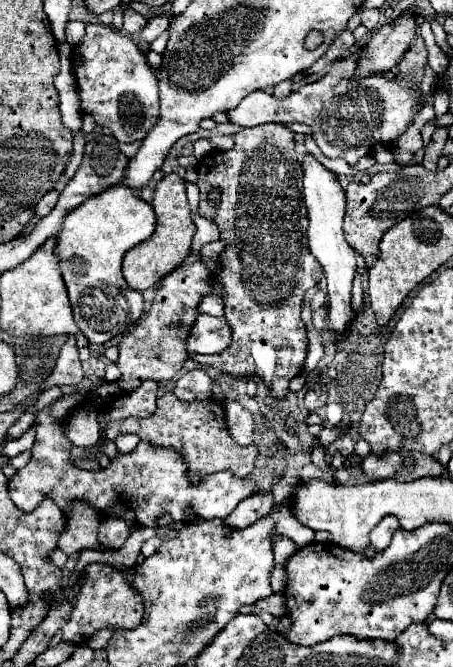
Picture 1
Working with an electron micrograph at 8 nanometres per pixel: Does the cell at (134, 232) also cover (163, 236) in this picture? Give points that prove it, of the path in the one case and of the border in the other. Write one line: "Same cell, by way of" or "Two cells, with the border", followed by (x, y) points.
Two cells, with the border (141, 292), (128, 287), (123, 276), (122, 261), (132, 247), (147, 241), (154, 234), (157, 227), (157, 219), (151, 203)

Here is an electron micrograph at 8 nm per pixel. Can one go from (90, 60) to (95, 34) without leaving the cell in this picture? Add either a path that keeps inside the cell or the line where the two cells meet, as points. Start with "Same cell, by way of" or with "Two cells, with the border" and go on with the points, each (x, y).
Same cell, by way of (93, 46)

